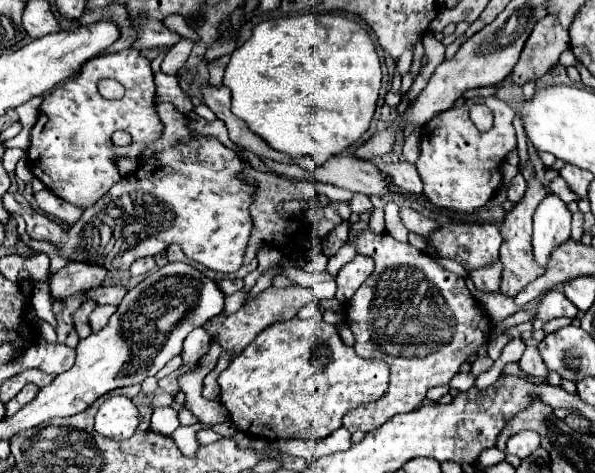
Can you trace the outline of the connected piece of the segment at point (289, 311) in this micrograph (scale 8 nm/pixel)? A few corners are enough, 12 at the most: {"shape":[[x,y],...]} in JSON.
{"shape":[[304,286],[268,288],[204,330],[240,354],[264,328],[314,300]]}

